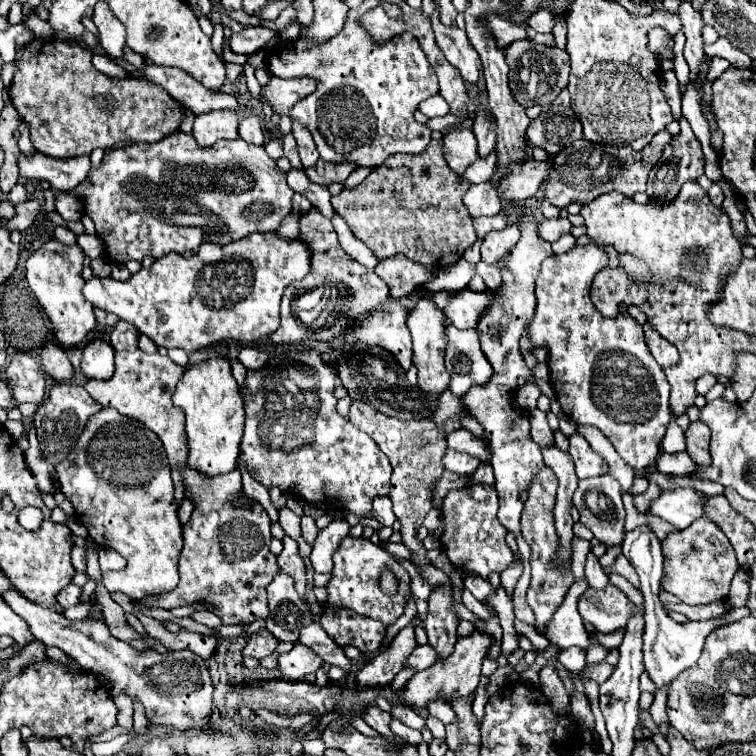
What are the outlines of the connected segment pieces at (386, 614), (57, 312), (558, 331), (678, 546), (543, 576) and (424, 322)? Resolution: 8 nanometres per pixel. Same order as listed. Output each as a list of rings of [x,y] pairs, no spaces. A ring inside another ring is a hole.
[[[347,536],[341,546],[337,548],[337,552],[333,554],[333,578],[331,582],[327,584],[327,596],[326,602],[331,602],[333,606],[337,608],[345,607],[351,608],[353,612],[357,614],[363,614],[363,616],[369,616],[369,618],[377,618],[381,620],[385,626],[393,624],[401,614],[403,614],[403,608],[405,608],[405,602],[407,598],[411,596],[411,590],[409,590],[409,574],[391,558],[391,554],[373,544],[371,540],[365,540],[365,538],[351,538]],[[383,570],[389,570],[395,574],[395,578],[399,580],[399,590],[391,596],[391,594],[385,594],[381,590],[381,574]]]
[[[51,238],[41,244],[39,250],[35,250],[29,260],[27,260],[27,282],[37,296],[39,304],[43,306],[45,314],[49,316],[55,338],[61,346],[73,346],[79,344],[87,332],[95,328],[95,314],[93,314],[93,304],[89,300],[83,300],[83,250],[79,244],[65,246],[59,240]]]
[[[595,244],[575,246],[567,254],[549,256],[547,260],[543,260],[535,288],[537,308],[535,320],[529,328],[529,340],[535,346],[545,346],[549,352],[549,378],[563,414],[567,414],[577,424],[599,428],[611,440],[617,454],[633,470],[645,470],[647,466],[655,464],[661,450],[661,440],[669,424],[669,384],[663,376],[663,368],[657,364],[647,348],[643,328],[627,316],[601,316],[601,312],[595,310],[593,302],[589,300],[591,282],[603,266],[607,266],[607,254]]]
[[[701,516],[689,528],[669,534],[663,540],[663,554],[667,558],[665,572],[669,574],[667,592],[679,596],[685,604],[709,604],[717,598],[727,598],[731,578],[739,570],[739,564],[733,546],[713,520]]]
[[[545,466],[539,474],[535,474],[535,480],[531,480],[531,488],[527,488],[527,500],[521,514],[521,534],[525,542],[531,548],[531,584],[527,590],[527,602],[535,612],[535,626],[543,628],[553,612],[561,606],[567,590],[575,582],[573,570],[569,566],[563,566],[557,562],[557,550],[559,550],[559,536],[555,532],[555,520],[553,520],[553,508],[555,508],[555,490],[557,490],[557,476],[549,466]]]
[[[421,296],[411,310],[407,318],[407,328],[413,338],[413,364],[419,370],[419,388],[431,394],[439,394],[449,386],[449,372],[445,370],[443,356],[445,356],[445,344],[447,344],[447,334],[445,334],[445,314],[435,308],[435,302],[429,296]]]

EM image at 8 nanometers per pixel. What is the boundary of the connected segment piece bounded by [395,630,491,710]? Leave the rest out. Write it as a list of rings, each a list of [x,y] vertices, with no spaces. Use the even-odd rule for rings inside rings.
[[[473,632],[471,636],[457,638],[455,650],[447,658],[439,658],[431,668],[417,672],[395,696],[403,700],[403,704],[411,710],[425,710],[427,702],[431,700],[451,700],[451,696],[469,696],[475,692],[479,686],[479,676],[481,676],[481,660],[487,656],[487,650],[491,646],[491,636]]]

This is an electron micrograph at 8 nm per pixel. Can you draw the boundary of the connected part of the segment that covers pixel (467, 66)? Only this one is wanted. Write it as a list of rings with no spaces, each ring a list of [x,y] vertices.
[[[435,4],[435,12],[431,14],[431,26],[435,32],[437,46],[443,50],[445,58],[461,72],[463,80],[477,84],[479,78],[479,54],[475,48],[471,48],[471,42],[467,40],[467,34],[457,26],[445,26],[439,20],[439,6]]]

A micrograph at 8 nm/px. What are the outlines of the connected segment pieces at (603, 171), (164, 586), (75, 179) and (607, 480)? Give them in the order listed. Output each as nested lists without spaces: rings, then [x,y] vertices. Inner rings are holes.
[[[661,130],[653,136],[651,144],[647,144],[639,152],[633,152],[633,148],[627,148],[627,146],[613,148],[607,144],[595,144],[585,138],[575,140],[571,146],[563,148],[563,152],[559,152],[553,158],[553,166],[545,182],[545,198],[555,206],[565,208],[573,202],[587,204],[595,200],[595,196],[601,196],[611,190],[617,190],[629,198],[637,192],[645,192],[647,176],[651,168],[659,162],[665,146],[671,144],[671,140],[673,140],[673,134],[669,130]]]
[[[103,408],[89,418],[75,452],[55,466],[59,490],[75,506],[79,522],[89,530],[89,536],[101,547],[113,548],[127,560],[127,568],[117,574],[103,574],[113,584],[105,584],[109,592],[122,592],[131,600],[139,601],[159,592],[173,590],[179,582],[177,556],[183,546],[181,522],[177,518],[177,504],[173,498],[173,480],[163,462],[163,444],[155,432],[141,422],[119,414],[113,408]]]
[[[43,152],[19,154],[19,172],[23,178],[47,180],[51,188],[61,192],[75,190],[85,180],[89,168],[89,156],[79,156],[71,160],[51,160],[51,156],[43,156]]]
[[[603,474],[603,476],[579,480],[579,488],[575,490],[573,504],[579,508],[579,514],[581,514],[579,520],[595,534],[595,538],[601,540],[601,544],[611,548],[611,546],[623,542],[625,510],[621,504],[621,488],[615,478],[611,478],[609,474]]]

